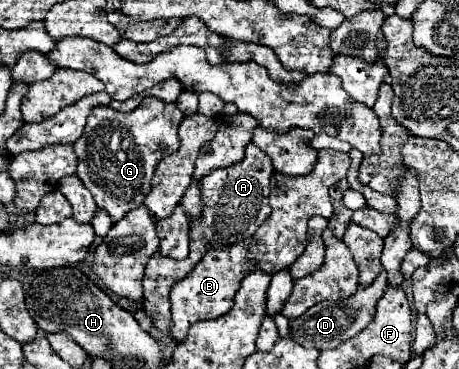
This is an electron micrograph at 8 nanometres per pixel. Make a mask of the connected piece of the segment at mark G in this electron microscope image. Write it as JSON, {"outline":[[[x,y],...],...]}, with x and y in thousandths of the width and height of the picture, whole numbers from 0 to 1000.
{"outline":[[[316,263],[307,285],[281,306],[255,306],[242,290],[203,295],[176,377],[159,393],[172,431],[163,474],[198,518],[211,561],[233,572],[242,604],[255,604],[272,577],[312,556],[351,425],[390,404],[386,350],[394,328],[399,306],[386,285],[342,263]]]}

